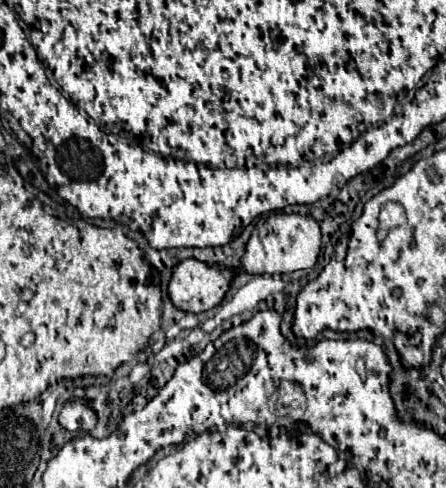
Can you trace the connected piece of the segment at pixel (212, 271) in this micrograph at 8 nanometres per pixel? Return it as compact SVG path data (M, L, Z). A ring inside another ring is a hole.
M187 258L187 260L181 260L177 266L173 266L173 276L171 276L167 292L169 292L169 298L171 298L175 308L199 314L199 312L205 312L205 310L217 306L225 298L225 294L227 294L231 282L235 278L235 274L237 274L237 270L219 268L219 266L209 268L201 260Z

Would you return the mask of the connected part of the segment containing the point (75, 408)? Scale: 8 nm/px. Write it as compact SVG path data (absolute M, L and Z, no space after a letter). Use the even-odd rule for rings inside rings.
M75 398L65 402L61 414L59 414L59 424L69 430L69 432L77 432L77 430L91 430L97 424L97 414L95 410L89 406L89 400L85 398Z

